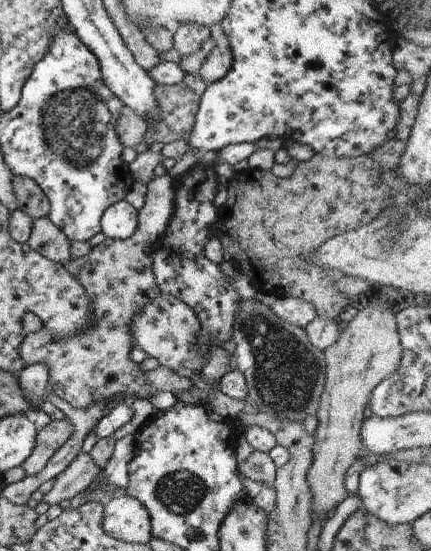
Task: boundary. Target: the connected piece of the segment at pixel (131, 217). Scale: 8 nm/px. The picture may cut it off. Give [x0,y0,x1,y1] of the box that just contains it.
[100,200,137,240]

